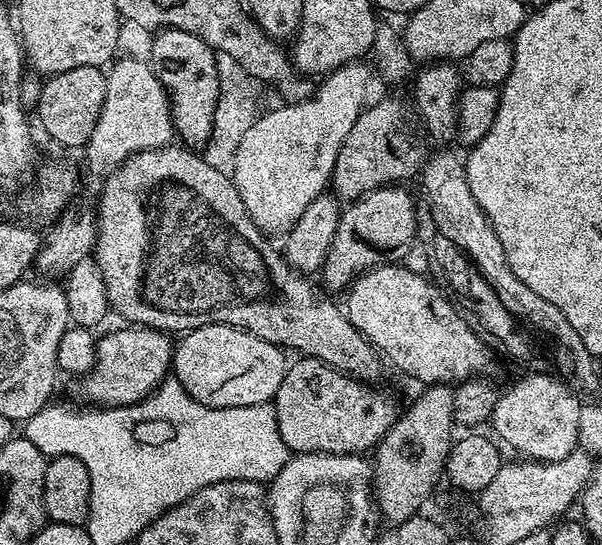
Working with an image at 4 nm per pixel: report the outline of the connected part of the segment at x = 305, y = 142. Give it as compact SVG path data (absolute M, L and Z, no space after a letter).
M356 60L340 70L332 70L320 81L323 83L312 98L310 95L302 102L282 104L268 114L260 113L237 144L230 177L249 216L268 235L282 235L290 230L301 212L328 189L345 136L349 136L369 102L367 85L371 82L371 70L363 64Z

